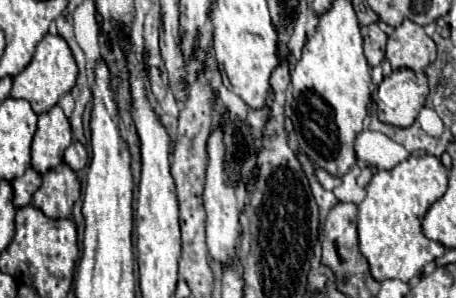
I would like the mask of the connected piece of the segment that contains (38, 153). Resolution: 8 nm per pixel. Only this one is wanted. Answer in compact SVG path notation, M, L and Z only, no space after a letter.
M59 106L51 108L45 114L39 114L37 132L31 144L31 166L39 174L49 172L57 164L61 164L63 152L71 142L71 126Z

